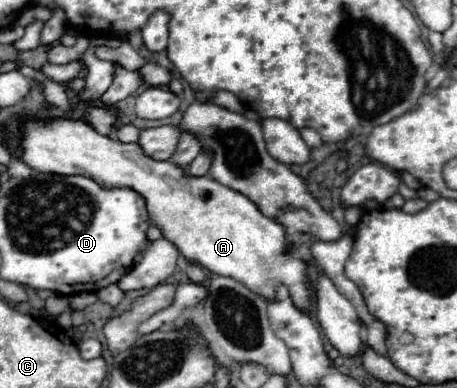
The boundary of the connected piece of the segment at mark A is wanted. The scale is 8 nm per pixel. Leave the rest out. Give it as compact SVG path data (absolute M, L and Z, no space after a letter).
M62 118L46 120L46 122L30 120L24 124L22 130L24 130L22 160L30 168L34 168L38 172L48 172L48 174L60 174L60 176L70 176L70 174L86 176L104 188L136 190L146 202L150 222L162 230L164 238L168 242L172 242L186 260L204 266L212 274L236 278L240 284L244 284L252 292L264 296L268 302L274 300L278 286L286 286L290 290L290 298L292 298L294 306L298 310L302 310L304 314L310 312L310 290L308 290L308 278L306 278L308 264L304 260L296 258L288 250L290 242L286 238L284 226L278 224L276 220L264 216L258 210L258 206L252 200L248 200L244 194L216 182L212 176L200 176L200 178L184 176L184 170L178 168L176 164L152 160L142 152L142 148L138 144L122 144L118 140L110 140L80 120L62 120Z

